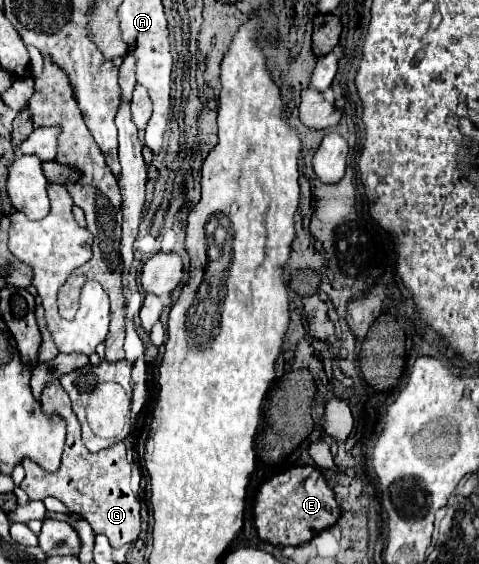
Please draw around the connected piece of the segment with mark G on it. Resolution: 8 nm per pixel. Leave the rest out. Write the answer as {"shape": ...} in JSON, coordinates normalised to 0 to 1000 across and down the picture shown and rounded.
{"shape":[[[109,676],[96,683],[88,697],[88,729],[96,736],[125,736],[138,746],[138,789],[129,803],[125,828],[117,835],[96,835],[67,814],[50,814],[46,828],[54,835],[42,867],[58,878],[58,885],[96,885],[100,878],[125,885],[150,910],[175,917],[196,945],[213,945],[230,956],[234,970],[271,966],[292,949],[292,892],[271,867],[276,821],[267,817],[267,803],[259,785],[242,785],[225,796],[192,803],[171,785],[167,750],[150,729],[150,715],[125,676]]]}

